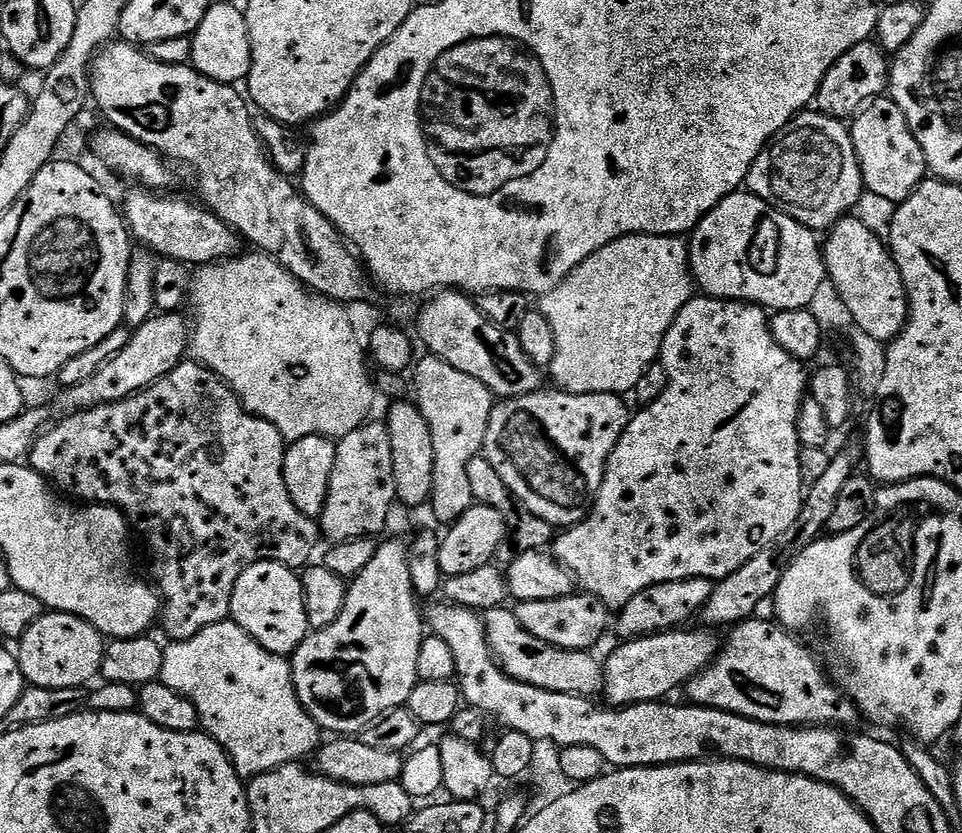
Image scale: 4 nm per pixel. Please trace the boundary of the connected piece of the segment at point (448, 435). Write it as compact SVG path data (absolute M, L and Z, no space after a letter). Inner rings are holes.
M424 354L421 360L419 357L415 361L410 372L410 388L416 407L422 418L426 418L426 426L430 426L430 438L434 438L434 482L430 509L444 526L451 526L473 506L466 470L473 458L483 453L494 397L489 388L478 382L478 378L470 378L470 374L454 370L450 362L431 354Z

